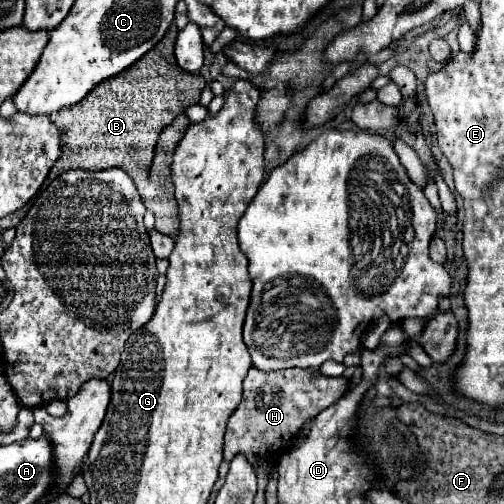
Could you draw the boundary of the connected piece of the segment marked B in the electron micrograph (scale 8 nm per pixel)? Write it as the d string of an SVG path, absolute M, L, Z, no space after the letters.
M171 25L167 35L145 57L141 57L137 65L131 65L129 69L125 69L125 73L119 73L117 77L113 77L113 81L95 85L93 93L89 93L85 101L79 101L77 105L61 109L61 113L57 113L55 125L61 131L61 157L57 159L57 165L51 169L49 177L57 177L69 169L93 171L121 167L135 179L135 169L151 167L153 149L159 159L155 165L163 167L163 171L157 175L169 177L169 171L165 167L171 165L173 149L189 127L189 119L185 115L177 115L183 113L189 105L195 105L207 85L201 75L193 75L177 67L177 61L173 57L175 39L177 27Z

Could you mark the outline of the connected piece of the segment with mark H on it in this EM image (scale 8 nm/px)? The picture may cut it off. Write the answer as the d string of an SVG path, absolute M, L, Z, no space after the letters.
M251 367L243 379L243 399L227 423L225 459L229 461L241 453L253 465L259 465L261 461L277 463L277 459L289 451L289 439L301 429L303 421L333 405L341 395L345 395L345 391L345 377L323 377L307 369L283 369L267 373Z

